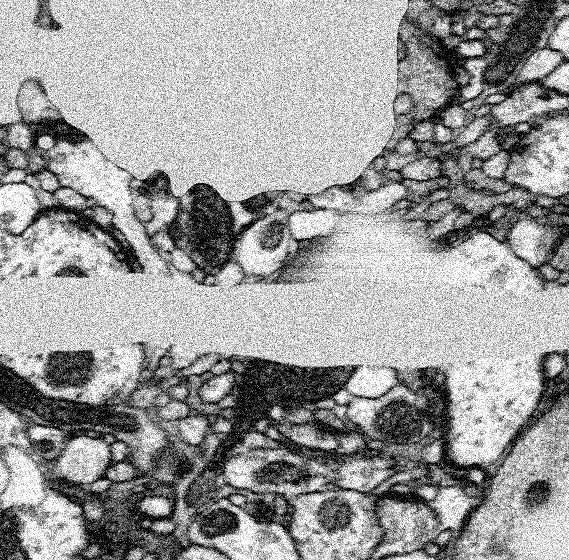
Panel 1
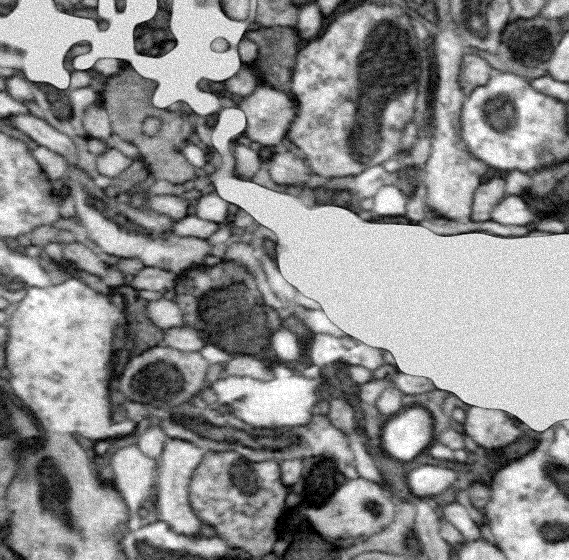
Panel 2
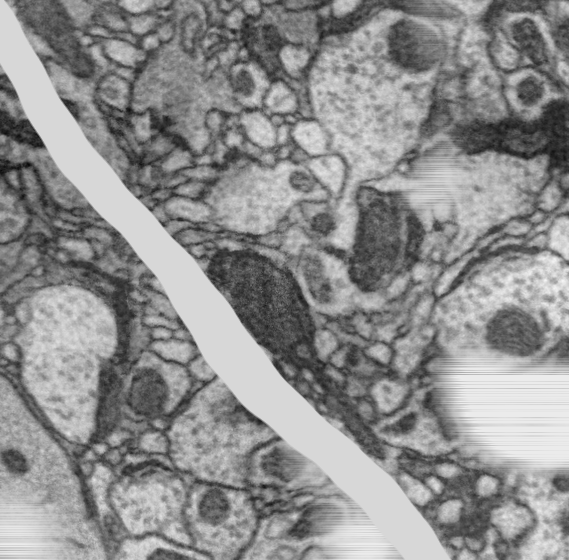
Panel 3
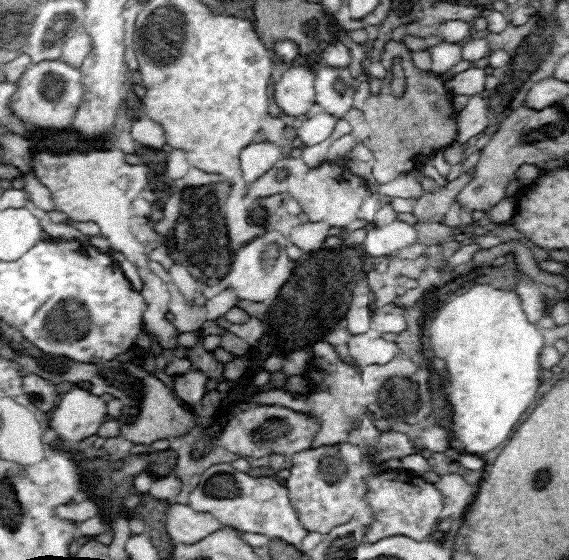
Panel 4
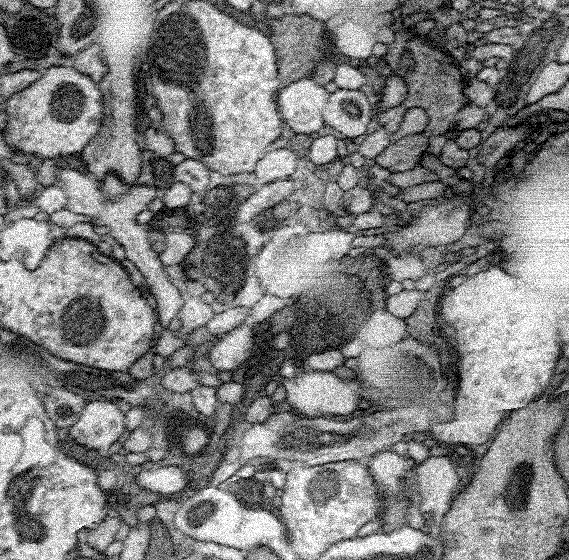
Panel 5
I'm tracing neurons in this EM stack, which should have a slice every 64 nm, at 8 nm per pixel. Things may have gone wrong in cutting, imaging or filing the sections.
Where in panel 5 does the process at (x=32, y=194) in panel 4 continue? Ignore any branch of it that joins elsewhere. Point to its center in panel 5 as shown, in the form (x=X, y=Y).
(x=65, y=219)

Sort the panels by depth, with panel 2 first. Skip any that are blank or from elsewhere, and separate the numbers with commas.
2, 5, 1, 4, 3

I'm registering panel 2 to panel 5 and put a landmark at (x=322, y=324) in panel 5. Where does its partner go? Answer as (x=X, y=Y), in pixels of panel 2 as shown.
(x=245, y=332)

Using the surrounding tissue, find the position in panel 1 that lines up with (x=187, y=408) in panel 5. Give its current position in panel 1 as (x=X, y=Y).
(x=175, y=437)

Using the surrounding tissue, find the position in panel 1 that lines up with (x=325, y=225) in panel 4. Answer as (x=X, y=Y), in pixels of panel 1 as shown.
(x=326, y=215)

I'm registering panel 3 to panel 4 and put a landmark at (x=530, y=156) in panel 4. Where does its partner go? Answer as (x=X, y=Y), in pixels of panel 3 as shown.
(x=24, y=152)

